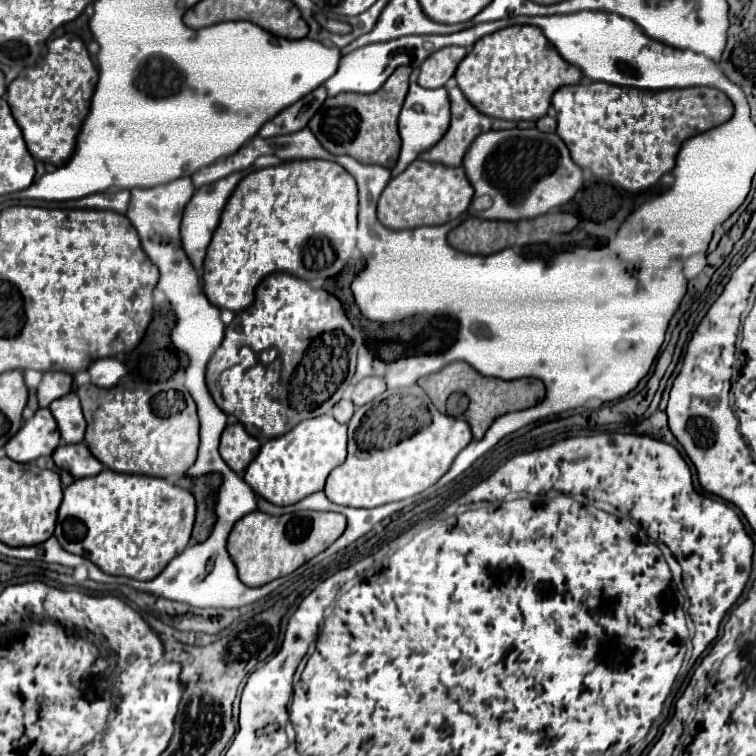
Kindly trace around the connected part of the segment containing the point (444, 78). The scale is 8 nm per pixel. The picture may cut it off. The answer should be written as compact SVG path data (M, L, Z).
M443 47L429 55L423 65L419 67L419 79L417 83L425 89L437 89L443 87L455 73L459 61L467 55L465 47Z

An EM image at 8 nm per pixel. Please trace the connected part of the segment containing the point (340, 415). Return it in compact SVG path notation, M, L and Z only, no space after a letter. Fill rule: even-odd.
M341 399L341 401L333 407L333 417L335 417L339 423L347 423L347 421L353 417L353 411L355 411L355 405L353 405L349 399Z

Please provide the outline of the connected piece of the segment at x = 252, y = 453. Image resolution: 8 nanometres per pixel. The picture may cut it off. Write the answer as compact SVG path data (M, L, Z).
M233 423L227 425L221 435L219 453L235 473L243 473L247 465L253 461L253 457L257 457L259 447L259 441L251 437L241 423Z

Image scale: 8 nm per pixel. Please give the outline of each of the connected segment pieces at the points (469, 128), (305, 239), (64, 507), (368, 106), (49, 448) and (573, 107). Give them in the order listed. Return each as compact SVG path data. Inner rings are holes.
M451 87L447 91L449 91L449 101L451 101L449 129L441 137L441 141L435 143L429 151L423 151L419 159L443 163L447 167L459 167L473 139L491 129L491 117L479 113L463 97L459 87Z
M307 159L289 161L275 167L251 171L231 193L221 213L219 227L207 247L205 257L205 295L219 309L243 311L255 299L259 281L275 271L291 273L299 279L327 279L337 275L357 243L357 185L355 179L333 161Z
M103 469L99 475L83 477L65 487L63 503L59 507L55 537L69 553L89 557L99 569L109 575L127 575L131 579L149 581L155 579L167 563L177 557L189 543L195 521L195 497L191 491L171 485L161 477L149 475L125 475L111 469Z
M397 67L393 75L385 81L385 85L371 95L343 93L329 97L323 107L311 117L309 129L333 155L351 155L361 163L377 163L393 169L401 149L397 117L409 89L409 75L411 67Z
M39 409L23 427L17 431L9 443L5 443L5 453L17 463L35 461L41 455L51 455L61 443L55 419L49 409Z
M579 83L557 89L553 93L551 103L557 111L557 135L569 147L573 161L581 169L591 169L593 175L611 179L611 183L619 183L625 191L631 193L655 185L661 179L661 175L669 173L675 165L675 155L685 139L709 131L729 121L733 115L731 99L723 91L711 87L643 91L633 87L615 87L609 83Z

